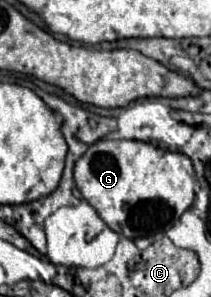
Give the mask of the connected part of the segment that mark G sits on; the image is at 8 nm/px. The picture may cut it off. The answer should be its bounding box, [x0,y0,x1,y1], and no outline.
[73,138,195,240]

